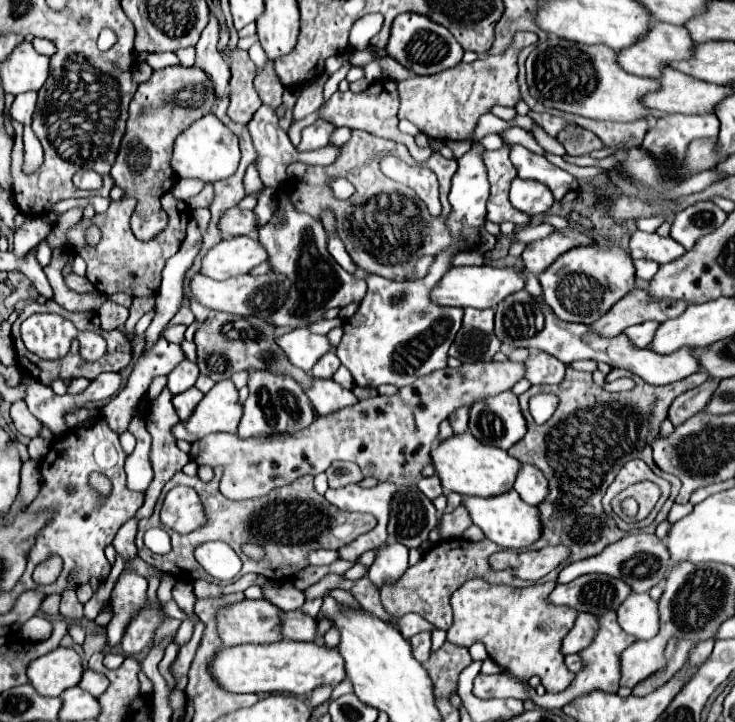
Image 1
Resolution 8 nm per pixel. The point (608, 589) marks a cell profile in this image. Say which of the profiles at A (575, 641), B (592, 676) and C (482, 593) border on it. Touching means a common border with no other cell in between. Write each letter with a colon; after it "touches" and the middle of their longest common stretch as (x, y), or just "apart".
A: touches (587, 612)
B: touches (606, 612)
C: touches (560, 605)

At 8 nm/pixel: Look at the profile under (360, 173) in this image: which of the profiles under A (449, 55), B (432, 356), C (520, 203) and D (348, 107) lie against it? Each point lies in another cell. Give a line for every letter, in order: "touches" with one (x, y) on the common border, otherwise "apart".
A: apart
B: touches (386, 277)
C: apart
D: touches (385, 138)

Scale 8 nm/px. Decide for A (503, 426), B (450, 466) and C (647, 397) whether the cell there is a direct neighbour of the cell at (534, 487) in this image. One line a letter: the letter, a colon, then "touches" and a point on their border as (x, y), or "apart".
A: apart
B: touches (516, 474)
C: touches (543, 474)

